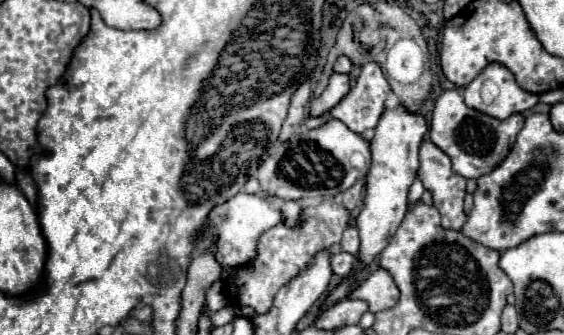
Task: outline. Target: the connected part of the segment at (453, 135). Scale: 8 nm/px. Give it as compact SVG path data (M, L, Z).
M448 89L436 99L428 139L452 159L454 173L466 179L478 179L480 175L490 173L496 165L500 165L500 161L504 161L512 145L516 143L516 135L522 127L524 127L524 117L520 113L500 121L466 107L462 93L458 89Z

